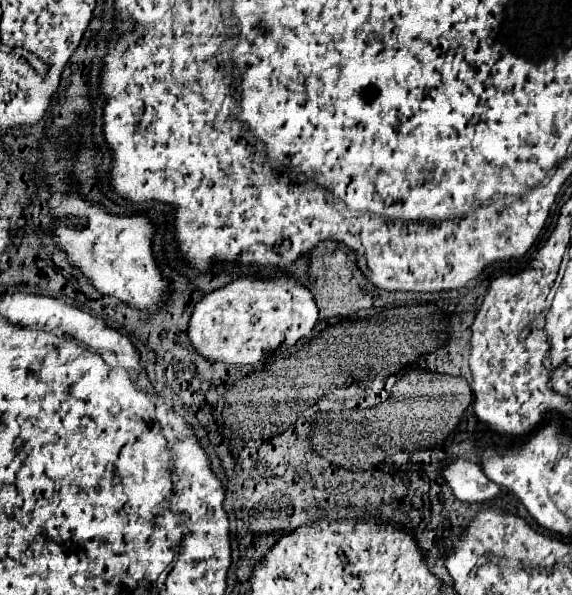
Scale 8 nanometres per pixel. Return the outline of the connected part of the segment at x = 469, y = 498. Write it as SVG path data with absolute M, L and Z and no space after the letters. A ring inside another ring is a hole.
M454 458L442 470L442 474L450 484L454 496L462 502L470 504L490 502L500 492L500 488L492 480L488 480L488 476L482 472L480 464L466 458Z

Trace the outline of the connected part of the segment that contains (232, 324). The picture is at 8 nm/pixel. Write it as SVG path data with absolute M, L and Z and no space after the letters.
M286 276L272 280L238 278L228 286L206 294L192 312L188 338L194 350L210 362L250 366L266 352L284 352L308 336L318 322L318 308L312 294Z

